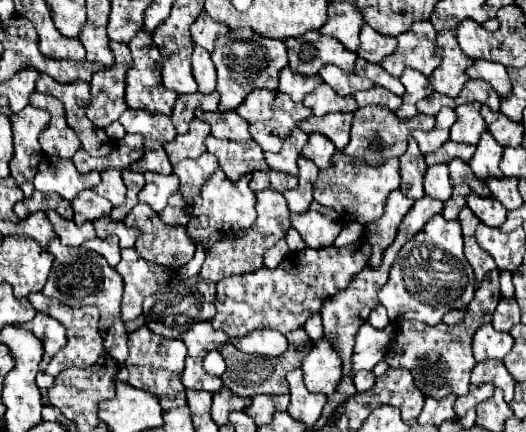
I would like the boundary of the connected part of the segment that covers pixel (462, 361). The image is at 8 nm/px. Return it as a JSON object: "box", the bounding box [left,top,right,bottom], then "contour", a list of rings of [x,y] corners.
{"box":[386,269,500,399],"contour":[[[498,269],[490,271],[484,281],[476,289],[476,297],[468,305],[466,319],[456,325],[448,327],[444,323],[438,323],[434,327],[418,321],[408,321],[398,327],[398,341],[392,345],[392,351],[388,353],[386,361],[390,367],[406,367],[414,375],[416,387],[426,395],[434,399],[442,399],[450,393],[454,395],[466,395],[470,385],[470,371],[476,365],[476,359],[472,355],[472,337],[478,327],[484,323],[490,323],[492,313],[500,299],[500,287],[498,287]]]}

